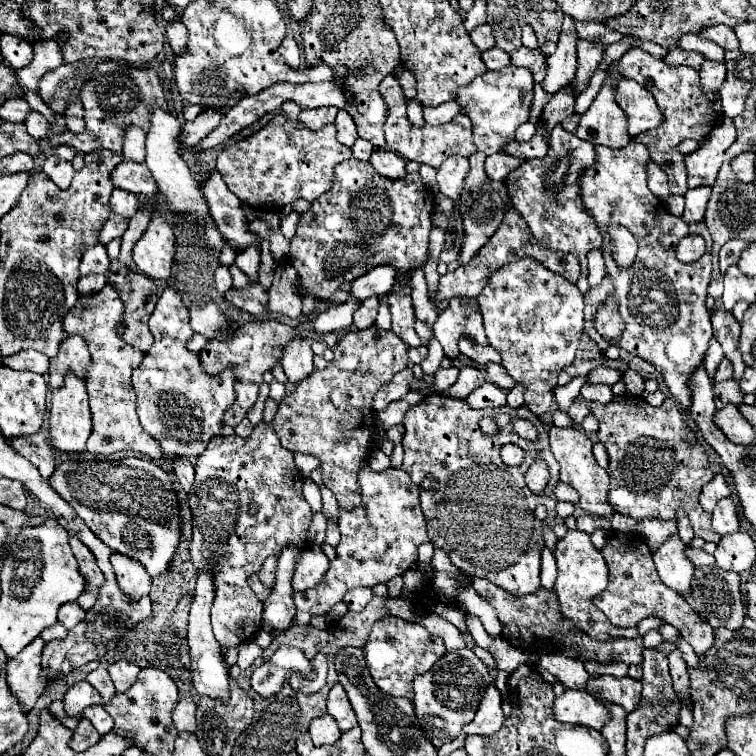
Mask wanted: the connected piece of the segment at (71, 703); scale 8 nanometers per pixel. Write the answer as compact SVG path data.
M88 681L76 683L64 695L64 709L72 717L80 717L82 711L92 705L100 705L100 693L96 693L96 689Z

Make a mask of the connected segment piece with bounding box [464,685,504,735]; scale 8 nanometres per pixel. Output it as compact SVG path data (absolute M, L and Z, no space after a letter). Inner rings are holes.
M494 685L486 689L484 699L480 701L480 707L476 711L476 717L472 723L464 725L466 735L494 735L502 727L504 713L502 713L502 699Z

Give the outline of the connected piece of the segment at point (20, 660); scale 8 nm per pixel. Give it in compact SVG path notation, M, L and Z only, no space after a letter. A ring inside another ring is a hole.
M38 637L36 641L32 641L32 645L24 647L16 657L8 661L8 669L6 669L8 685L16 693L16 697L20 697L20 703L24 705L26 713L34 707L34 703L44 693L48 683L42 667L44 645L46 641Z

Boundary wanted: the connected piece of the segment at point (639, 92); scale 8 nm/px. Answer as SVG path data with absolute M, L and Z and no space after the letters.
M620 79L616 85L616 101L620 101L620 107L628 113L628 133L632 137L664 123L664 115L652 93L636 81Z

